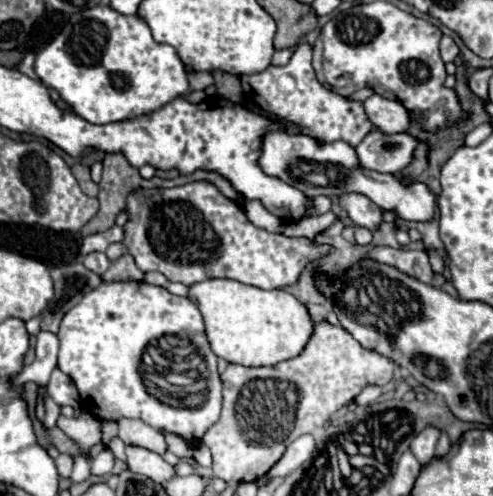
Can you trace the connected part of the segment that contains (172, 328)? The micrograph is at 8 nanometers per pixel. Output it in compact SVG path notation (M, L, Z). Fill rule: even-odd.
M103 281L103 285L99 285L91 293L87 293L87 297L83 297L83 301L79 301L79 305L75 305L75 309L71 309L63 317L57 337L59 337L59 345L61 345L59 347L59 369L63 369L63 373L67 373L75 381L79 395L81 395L81 407L85 407L95 417L99 417L103 421L119 421L123 417L141 419L163 433L175 433L187 441L199 441L201 435L219 419L221 401L223 401L223 397L221 397L223 387L221 387L221 379L217 373L217 355L209 347L201 313L191 299L177 297L177 295L169 293L165 287L149 285L145 281L121 281L121 283Z

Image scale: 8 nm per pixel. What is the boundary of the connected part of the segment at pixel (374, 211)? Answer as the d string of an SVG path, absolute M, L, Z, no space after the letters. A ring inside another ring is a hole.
M345 193L343 197L337 197L337 203L347 211L349 219L359 227L367 227L373 231L383 221L381 209L361 193Z

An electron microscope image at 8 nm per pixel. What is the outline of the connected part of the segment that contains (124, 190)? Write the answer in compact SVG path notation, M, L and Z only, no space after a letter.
M109 153L105 155L103 159L103 177L99 181L99 203L101 203L101 209L99 213L81 229L81 235L93 235L93 233L99 233L99 231L107 231L109 227L115 225L115 217L119 211L125 209L125 199L127 199L127 193L135 187L175 187L175 185L183 185L183 183L189 183L189 181L199 181L199 179L207 179L211 183L215 183L229 199L233 201L241 201L243 197L239 197L239 193L235 193L235 189L231 189L231 183L225 179L225 177L219 177L219 173L207 173L207 171L195 171L191 175L179 175L175 179L161 179L161 177L151 177L151 179L143 179L139 175L139 169L131 167L129 161L123 157L123 153Z

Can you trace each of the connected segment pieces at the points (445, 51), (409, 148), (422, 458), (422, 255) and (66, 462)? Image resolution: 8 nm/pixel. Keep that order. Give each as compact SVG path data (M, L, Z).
M443 35L443 39L441 39L441 57L443 57L443 61L449 63L449 61L453 61L457 55L459 55L459 47L455 45L455 41L453 41L451 37Z
M373 129L357 145L355 153L363 169L371 169L379 173L397 173L411 163L415 147L417 141L407 133L383 135L377 129Z
M427 427L425 431L421 431L413 441L411 441L411 453L415 453L419 465L429 465L429 461L433 459L435 453L435 445L439 439L439 429L435 427Z
M377 245L371 251L367 251L365 257L391 265L391 267L403 271L405 275L419 279L421 283L433 281L433 269L431 269L427 253L423 249L405 249L405 247L393 249L387 245Z
M72 455L57 457L57 459L55 459L55 467L57 467L59 477L69 477L69 475L71 475L71 469L73 469Z

